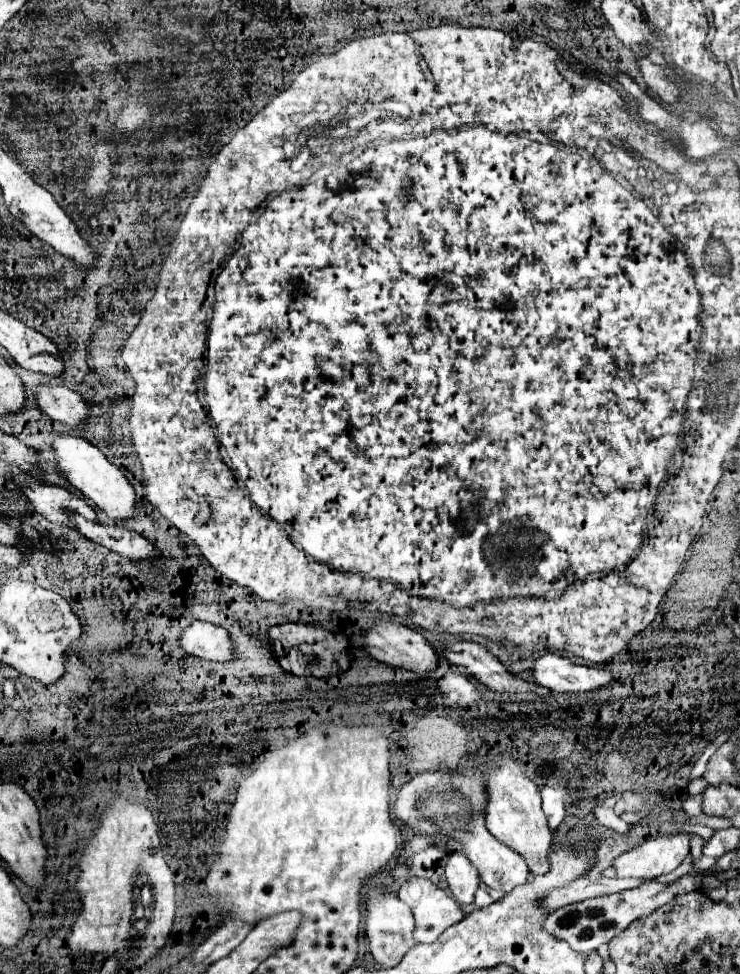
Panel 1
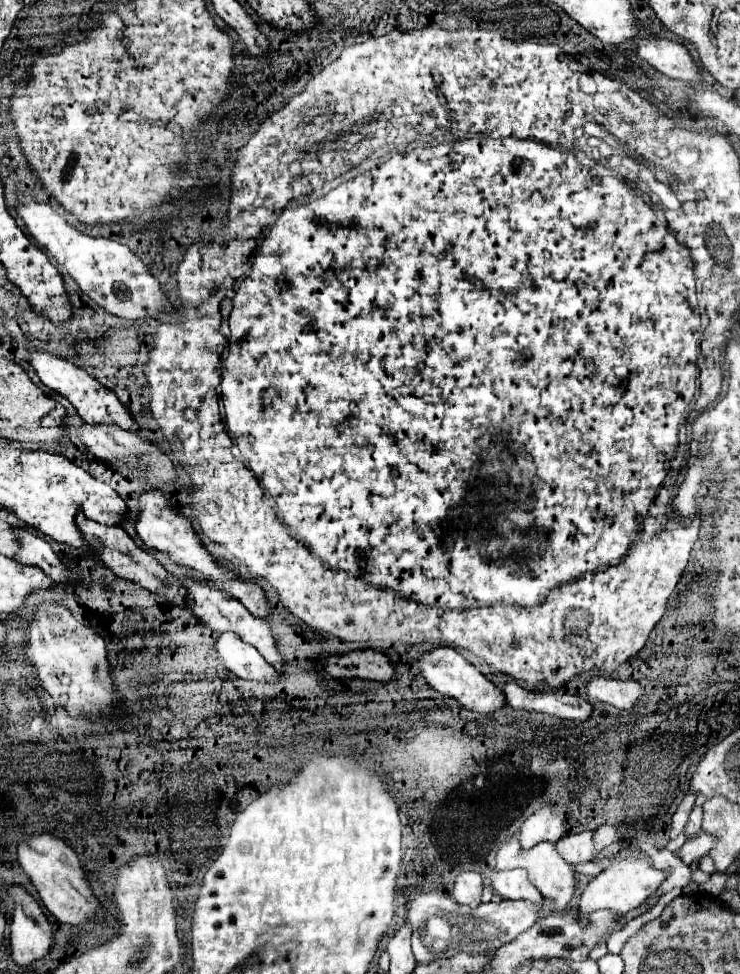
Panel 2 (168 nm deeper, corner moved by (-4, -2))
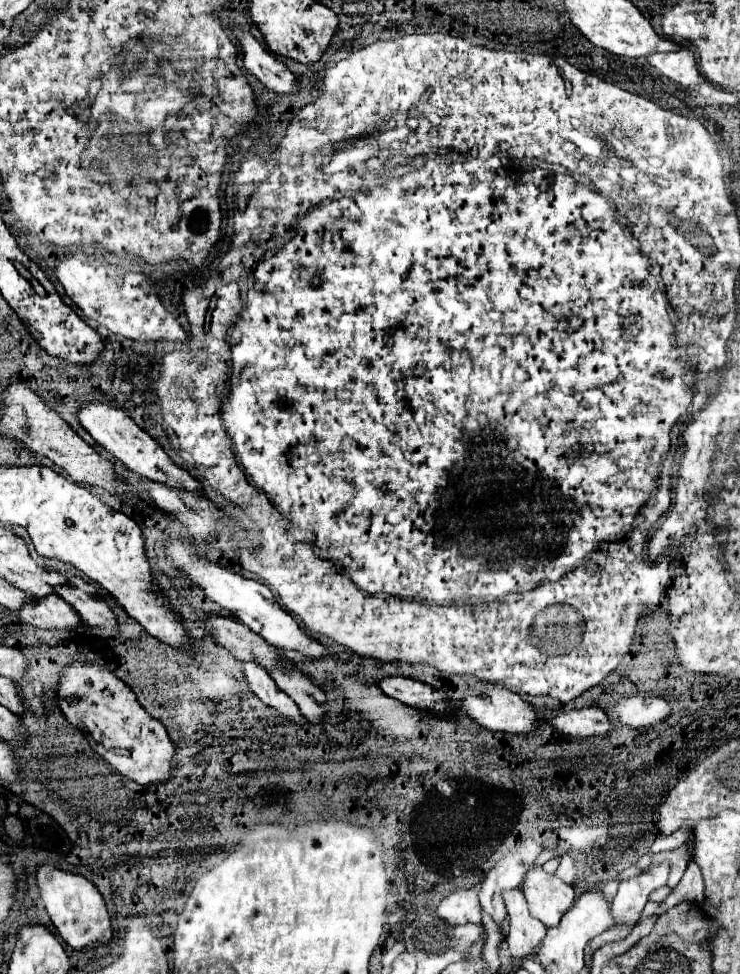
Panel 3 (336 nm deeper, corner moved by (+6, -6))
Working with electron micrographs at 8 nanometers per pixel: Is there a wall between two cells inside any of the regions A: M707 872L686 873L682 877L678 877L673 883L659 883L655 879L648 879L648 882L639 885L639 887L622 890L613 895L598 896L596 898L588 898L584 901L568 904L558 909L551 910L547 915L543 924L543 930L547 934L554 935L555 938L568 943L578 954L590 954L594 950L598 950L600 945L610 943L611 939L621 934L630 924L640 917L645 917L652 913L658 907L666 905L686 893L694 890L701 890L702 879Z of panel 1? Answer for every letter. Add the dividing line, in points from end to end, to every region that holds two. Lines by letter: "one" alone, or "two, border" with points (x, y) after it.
A: one

